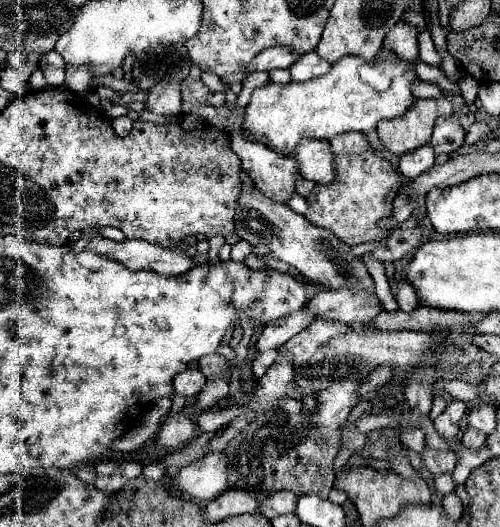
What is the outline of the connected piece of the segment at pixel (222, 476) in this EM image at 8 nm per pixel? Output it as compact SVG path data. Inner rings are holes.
M211 452L201 460L191 462L179 470L175 484L181 492L195 500L215 500L229 490L227 456L221 452Z

